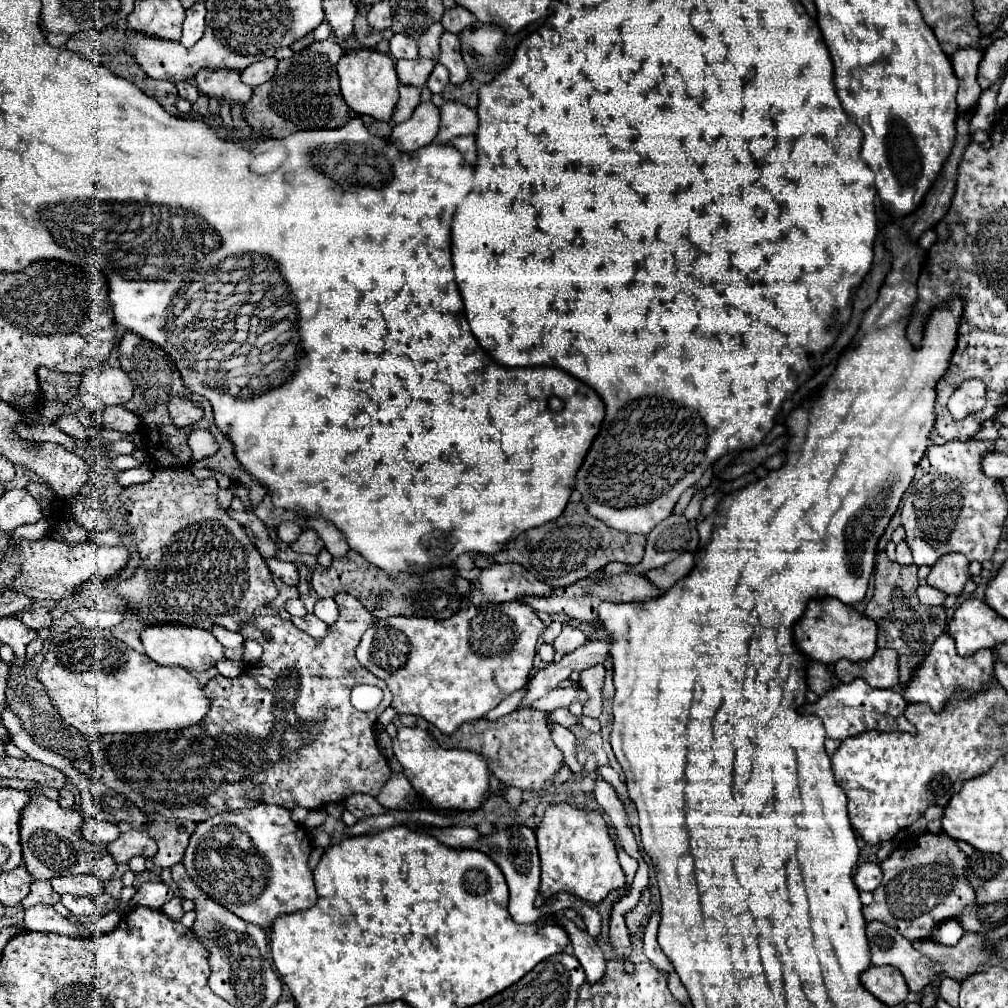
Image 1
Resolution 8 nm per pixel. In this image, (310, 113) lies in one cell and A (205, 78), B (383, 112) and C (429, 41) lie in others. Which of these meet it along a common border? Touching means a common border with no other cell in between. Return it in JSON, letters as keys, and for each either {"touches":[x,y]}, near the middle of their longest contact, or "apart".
{"A":{"touches":[250,98]},"B":{"touches":[339,87]},"C":"apart"}

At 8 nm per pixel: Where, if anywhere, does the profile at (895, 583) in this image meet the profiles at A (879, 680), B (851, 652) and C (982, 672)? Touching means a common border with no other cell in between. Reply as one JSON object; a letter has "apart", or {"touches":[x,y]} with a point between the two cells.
{"A":{"touches":[898,661]},"B":{"touches":[876,625]},"C":{"touches":[924,660]}}

